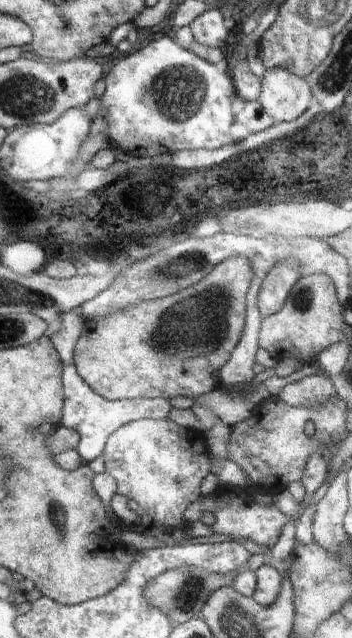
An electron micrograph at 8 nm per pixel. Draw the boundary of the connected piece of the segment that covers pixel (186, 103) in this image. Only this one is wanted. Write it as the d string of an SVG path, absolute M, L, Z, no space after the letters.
M163 36L159 39L154 39L142 49L138 49L136 53L124 57L119 61L115 61L108 73L103 74L104 79L104 93L101 95L100 108L97 115L104 117L106 121L106 131L108 131L108 139L114 141L118 145L118 149L134 153L138 157L154 157L162 153L174 153L174 151L182 151L182 149L220 149L224 145L230 143L230 125L234 121L234 113L232 113L232 99L234 93L234 86L230 77L224 73L224 69L220 71L217 65L210 65L208 60L200 59L194 55L190 50L185 50L182 46L178 45L171 37Z

